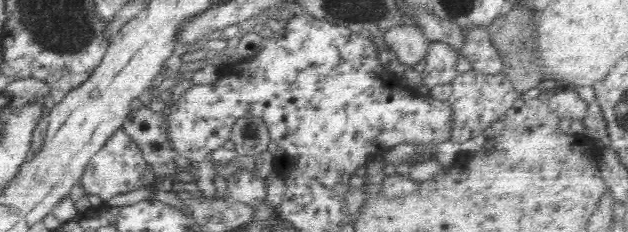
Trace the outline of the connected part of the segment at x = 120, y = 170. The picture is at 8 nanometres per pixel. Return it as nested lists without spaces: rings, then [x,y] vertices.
[[[123,128],[116,130],[111,140],[100,150],[86,167],[79,183],[86,195],[94,194],[103,201],[130,192],[138,187],[155,186],[155,175],[150,165],[144,161],[140,147],[124,133]]]

